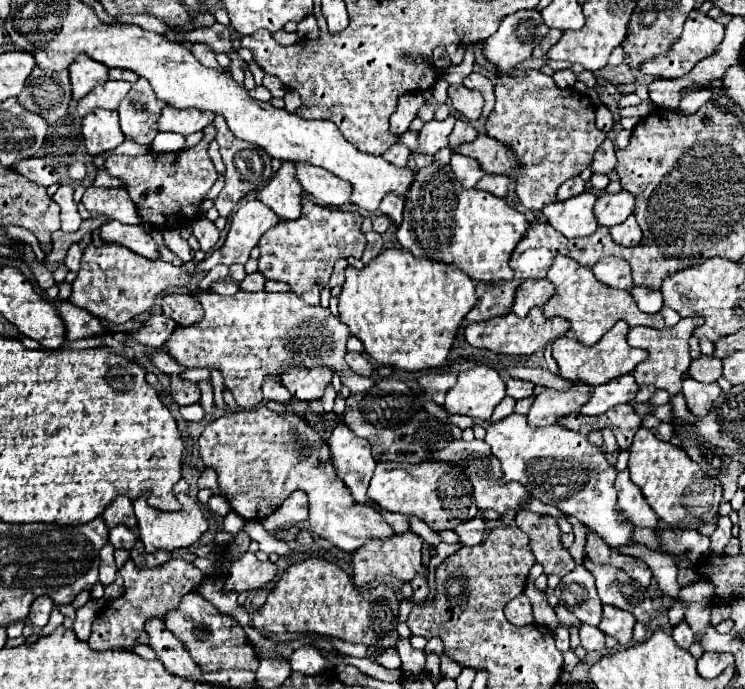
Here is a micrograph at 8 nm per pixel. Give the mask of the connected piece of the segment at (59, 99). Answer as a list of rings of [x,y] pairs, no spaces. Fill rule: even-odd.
[[[37,67],[29,75],[29,81],[25,83],[17,101],[21,101],[27,111],[39,113],[49,125],[55,123],[65,115],[71,101],[69,71],[63,69],[57,73],[45,73]]]

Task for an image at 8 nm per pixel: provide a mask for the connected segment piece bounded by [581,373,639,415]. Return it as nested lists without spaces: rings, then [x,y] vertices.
[[[633,375],[617,377],[617,381],[609,381],[609,385],[599,385],[593,389],[593,397],[589,403],[581,407],[583,415],[601,415],[607,409],[623,403],[631,403],[639,391],[639,385],[635,383]]]

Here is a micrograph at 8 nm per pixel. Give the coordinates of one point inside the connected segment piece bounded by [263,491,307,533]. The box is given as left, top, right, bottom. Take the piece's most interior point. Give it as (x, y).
(294, 511)

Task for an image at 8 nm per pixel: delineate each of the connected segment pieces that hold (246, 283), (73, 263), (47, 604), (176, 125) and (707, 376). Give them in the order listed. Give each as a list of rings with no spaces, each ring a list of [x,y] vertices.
[[[257,271],[257,273],[249,273],[241,283],[239,283],[239,287],[241,289],[245,289],[245,291],[257,291],[257,289],[263,289],[263,285],[265,285],[265,277]]]
[[[71,245],[69,251],[67,251],[67,257],[65,257],[65,267],[69,271],[79,271],[79,263],[81,263],[81,249],[79,245]]]
[[[41,595],[41,597],[37,597],[33,603],[31,603],[31,611],[29,611],[29,617],[27,617],[27,621],[31,623],[31,625],[35,625],[35,627],[43,627],[43,625],[47,625],[47,621],[49,621],[49,613],[53,611],[53,601],[51,601],[51,597],[45,597],[45,595]]]
[[[167,105],[157,121],[157,127],[159,131],[173,131],[187,137],[211,125],[213,119],[215,119],[213,113],[201,113],[197,109],[173,109]]]
[[[701,355],[699,359],[693,359],[691,361],[689,373],[691,373],[691,377],[695,381],[701,381],[701,383],[717,383],[717,379],[721,377],[721,359]]]

